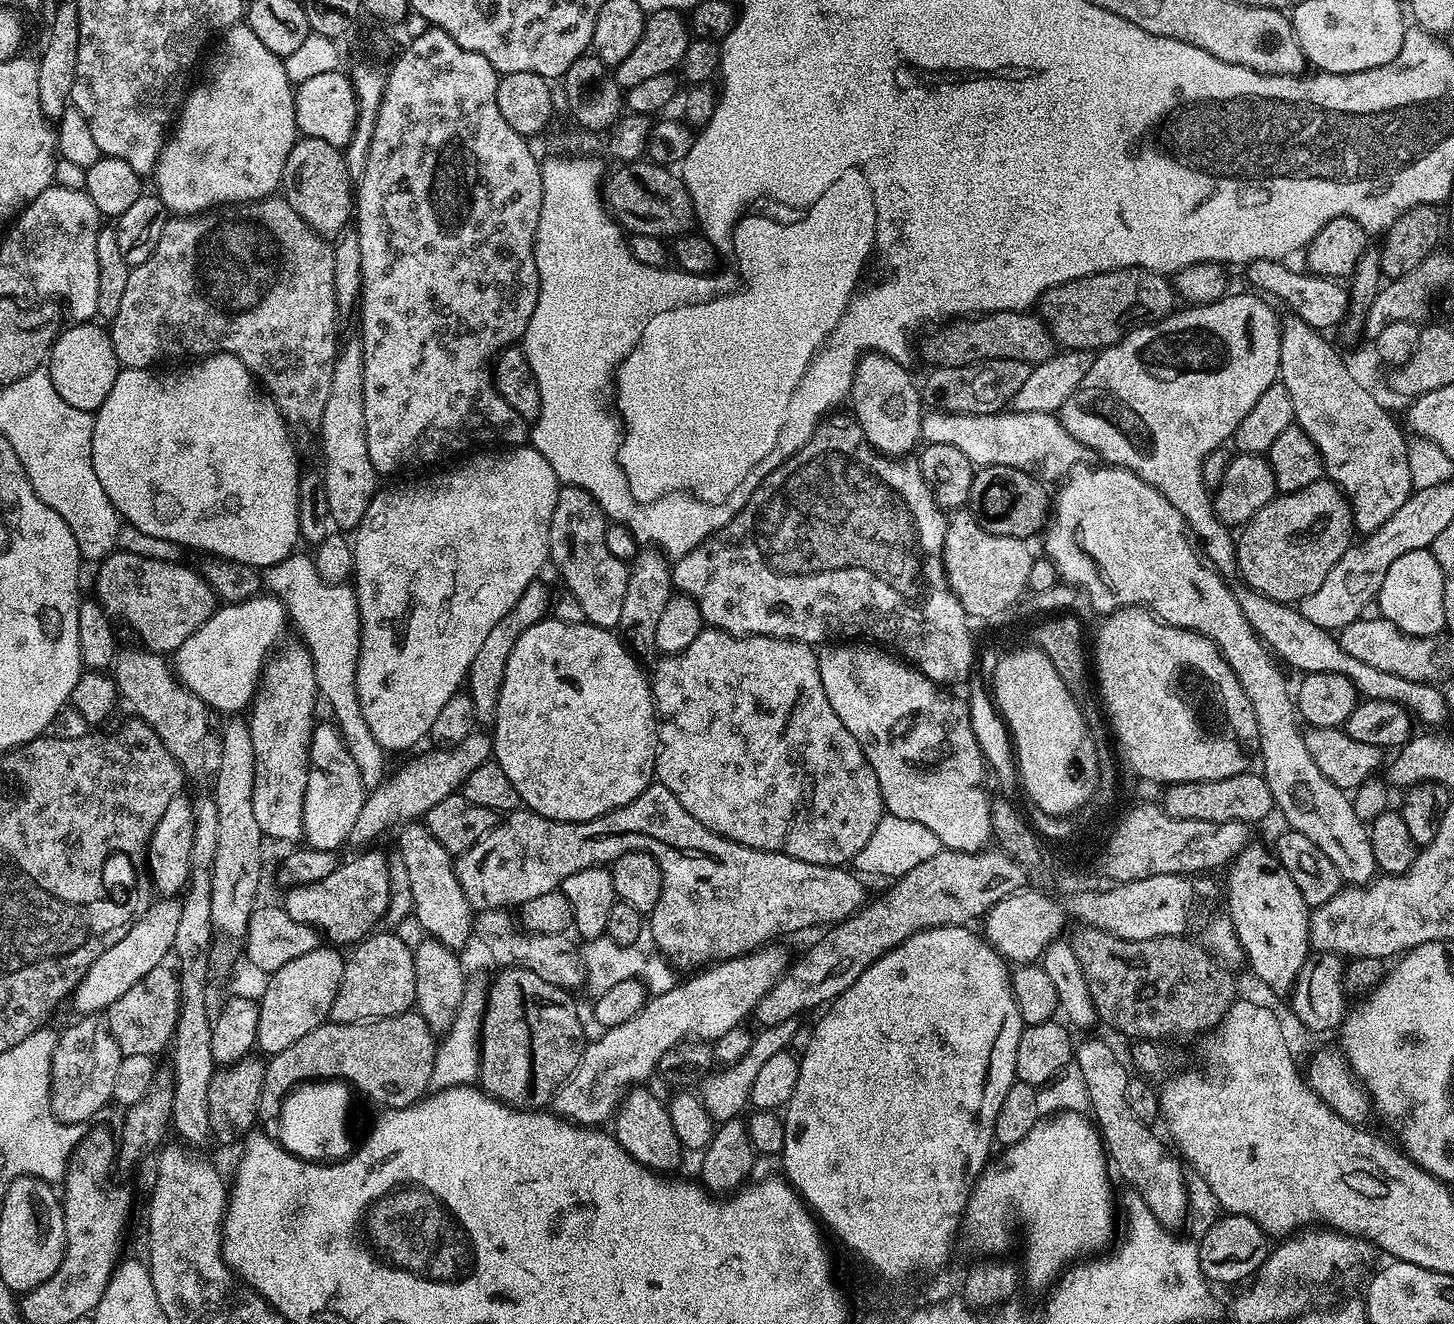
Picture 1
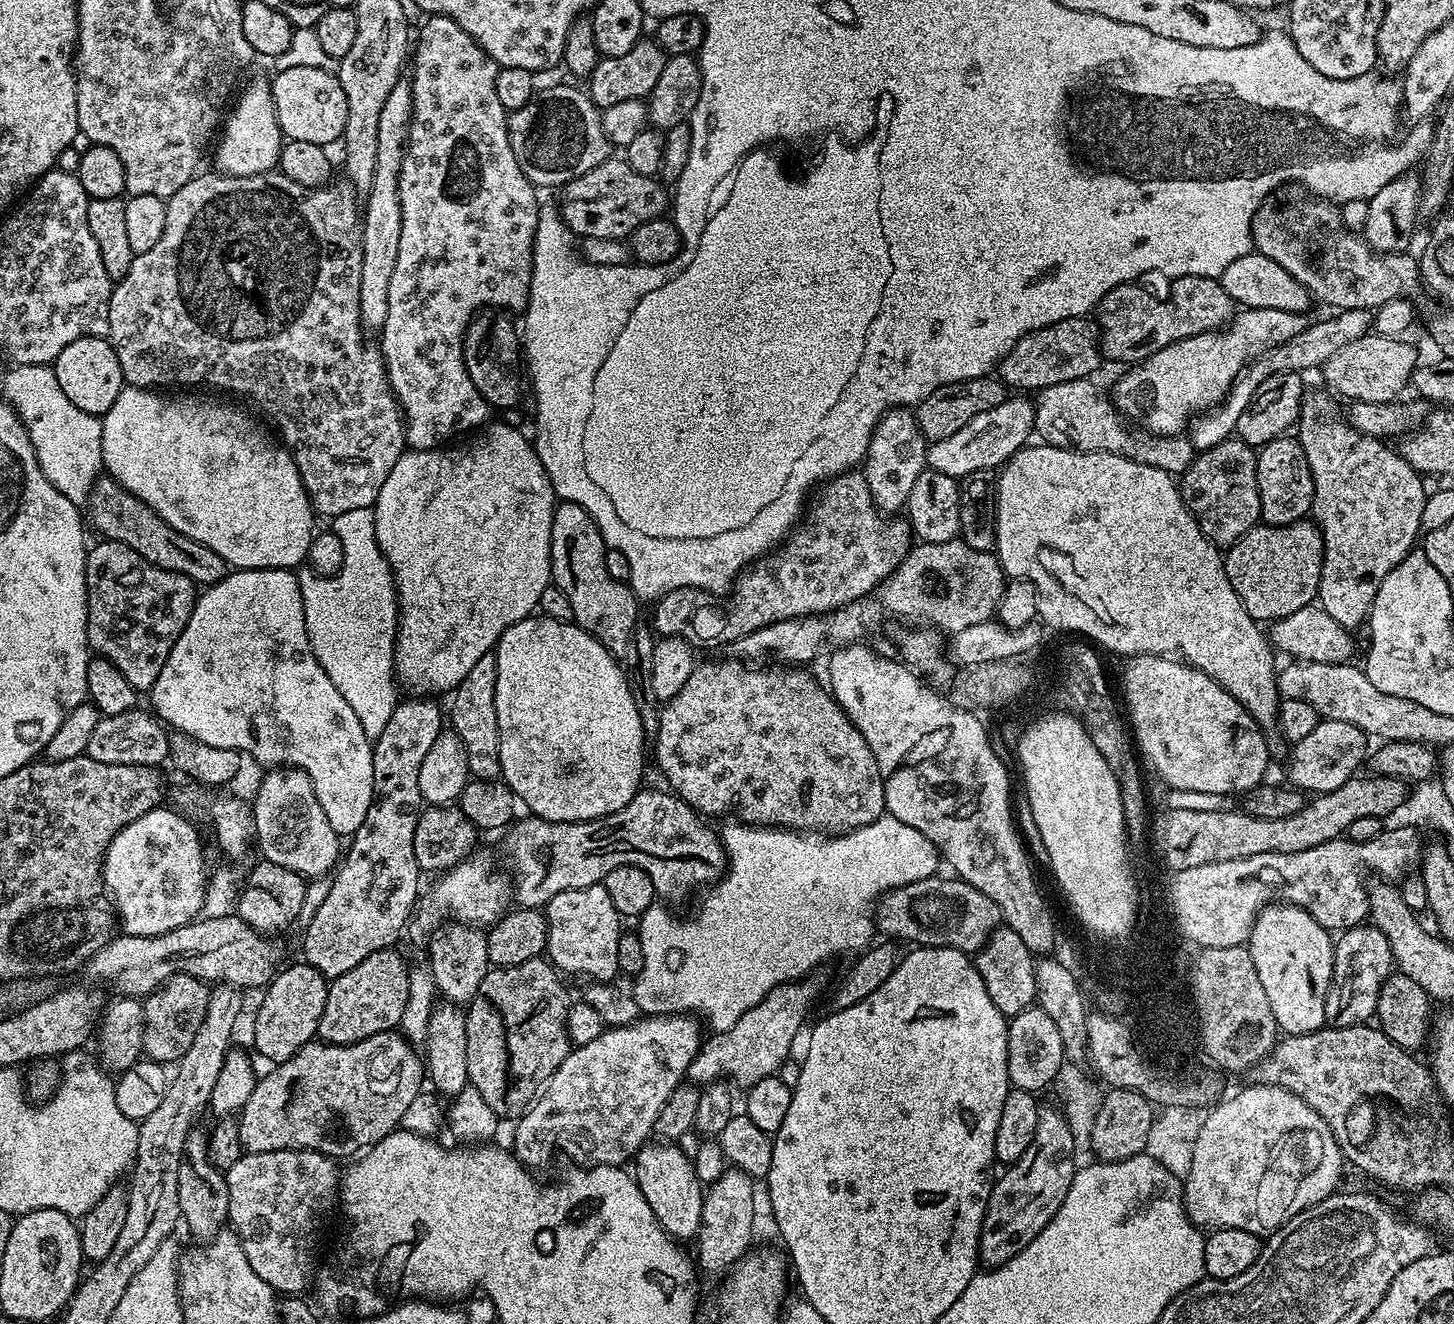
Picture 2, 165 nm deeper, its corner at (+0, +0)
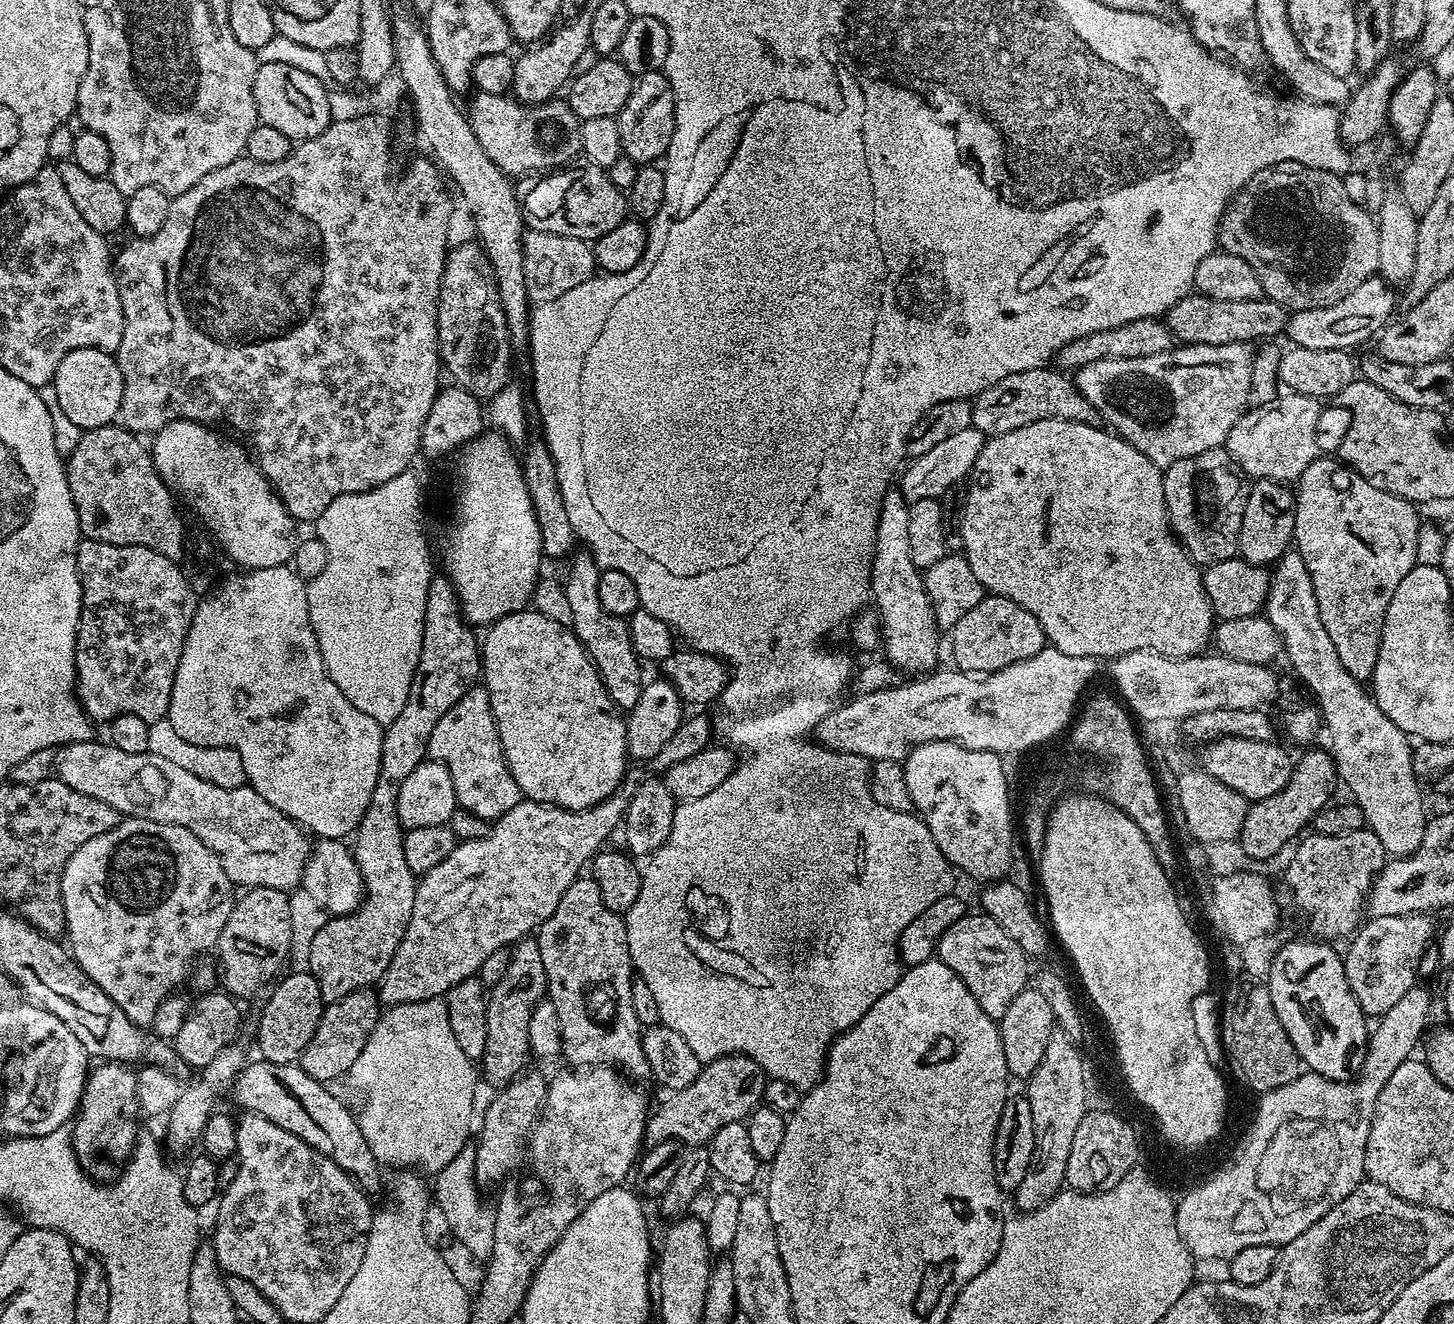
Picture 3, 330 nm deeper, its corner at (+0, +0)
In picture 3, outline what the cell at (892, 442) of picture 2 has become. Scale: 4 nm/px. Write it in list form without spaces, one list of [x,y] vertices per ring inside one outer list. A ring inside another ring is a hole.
[[[891,488],[884,495],[882,506],[879,508],[879,518],[878,518],[878,528],[875,531],[875,554],[872,556],[871,560],[871,582],[869,584],[869,591],[872,597],[872,600],[876,602],[875,609],[877,617],[880,622],[881,627],[881,643],[882,650],[884,648],[886,654],[884,654],[885,659],[890,662],[893,666],[901,671],[906,672],[906,670],[912,670],[914,674],[921,672],[931,671],[936,665],[936,650],[938,648],[938,635],[940,635],[940,629],[936,625],[936,619],[933,614],[933,606],[929,602],[929,596],[925,592],[924,580],[921,571],[914,566],[913,558],[910,557],[910,516],[908,501],[903,495],[899,492],[899,489]]]

